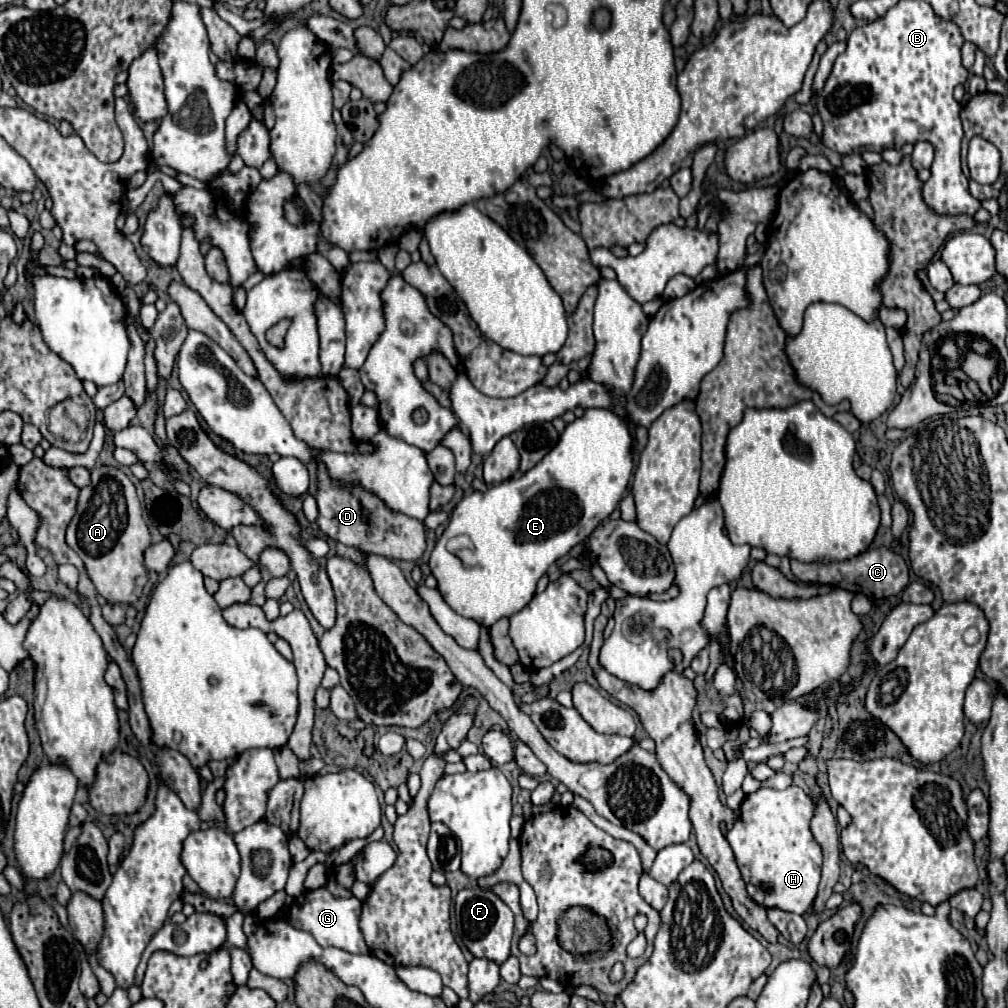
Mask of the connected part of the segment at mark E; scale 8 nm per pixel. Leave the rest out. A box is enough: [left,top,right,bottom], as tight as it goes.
[429,408,633,626]

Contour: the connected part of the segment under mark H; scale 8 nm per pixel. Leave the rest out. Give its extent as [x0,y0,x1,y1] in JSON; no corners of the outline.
[727,786,821,914]

